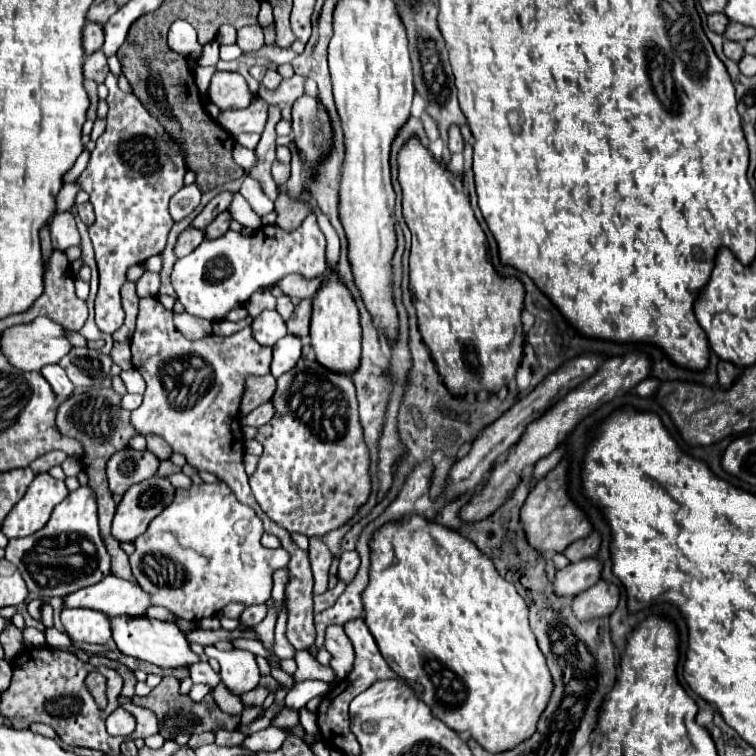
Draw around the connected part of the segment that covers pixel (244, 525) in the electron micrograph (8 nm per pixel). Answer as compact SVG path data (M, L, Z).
M218 480L214 484L192 484L188 488L178 488L170 506L166 506L166 510L162 510L162 514L148 524L146 532L134 540L136 550L130 554L132 576L136 578L138 586L152 596L152 604L164 606L188 622L216 616L228 602L242 602L246 606L266 604L274 586L272 574L286 566L290 554L286 554L282 548L264 548L260 544L262 534L262 520L250 506L238 502L234 492L224 482Z

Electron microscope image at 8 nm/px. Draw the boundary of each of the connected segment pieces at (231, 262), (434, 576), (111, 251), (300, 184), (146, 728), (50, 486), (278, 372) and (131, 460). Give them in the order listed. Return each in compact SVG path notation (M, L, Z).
M310 214L290 232L278 228L278 224L262 226L250 236L228 230L216 240L204 240L198 250L180 258L172 272L172 286L188 314L218 322L232 308L244 306L256 290L276 286L278 278L284 278L286 274L302 274L306 278L320 276L326 270L324 248L326 240L316 214Z
M414 514L406 520L390 522L390 524L382 526L374 534L370 548L372 548L370 584L366 586L362 600L364 600L364 608L366 608L366 626L370 628L384 660L388 662L388 666L400 678L416 680L418 684L422 684L424 686L422 702L432 710L434 718L442 720L456 734L470 734L470 738L474 738L480 746L484 746L484 750L492 750L494 754L498 754L498 752L510 750L510 748L518 746L520 742L524 742L526 738L530 738L530 734L534 734L534 730L536 730L536 724L538 724L542 710L546 708L546 702L550 700L550 694L554 690L554 682L552 682L550 670L546 666L546 656L540 652L540 648L536 644L536 636L528 626L528 606L526 606L524 598L516 592L516 588L494 570L494 564L490 562L490 558L484 556L474 546L474 542L466 540L464 536L460 536L458 532L454 532L450 528L444 528L436 522L422 518L420 514Z
M108 74L106 82L108 86L108 126L106 132L98 138L96 148L92 150L92 158L86 166L86 170L80 176L82 190L90 194L90 204L94 206L94 224L88 226L88 234L96 252L96 264L100 272L100 288L96 296L96 324L102 332L112 334L124 324L124 310L120 304L120 288L126 280L126 270L134 264L142 264L150 256L156 256L164 250L166 238L170 228L174 226L174 220L168 212L170 198L184 186L184 174L186 174L186 160L182 146L166 132L162 124L156 122L154 116L142 106L142 102L130 92L124 94L118 88L116 76Z
M290 142L290 152L292 152L292 160L290 160L290 164L292 164L292 174L290 174L290 180L288 180L288 190L290 190L290 196L292 198L298 198L300 196L300 192L306 188L306 180L304 180L304 176L302 176L302 156L300 156L300 150L296 148L296 144L294 142Z
M124 704L124 710L128 710L134 718L136 718L136 730L128 736L128 740L136 740L136 738L148 738L152 734L158 732L158 720L156 714L152 714L146 708L134 706L134 704Z
M38 474L24 498L10 510L2 524L2 534L6 538L22 538L38 532L50 520L54 506L66 496L68 488L62 480L54 480L50 474Z
M286 334L276 346L274 346L274 358L272 358L272 376L280 378L286 374L286 370L292 370L296 362L302 356L302 340L294 334Z
M128 448L128 450L116 452L108 460L108 482L110 482L112 494L122 496L130 486L154 476L158 466L160 466L160 460L148 450L138 452Z

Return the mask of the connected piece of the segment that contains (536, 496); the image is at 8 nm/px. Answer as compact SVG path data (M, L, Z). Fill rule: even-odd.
M568 460L560 462L552 472L536 482L520 512L520 520L528 542L540 552L562 552L572 542L588 536L594 530L590 518L568 494Z

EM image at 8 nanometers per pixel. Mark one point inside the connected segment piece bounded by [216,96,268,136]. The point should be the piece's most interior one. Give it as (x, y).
(252, 119)

